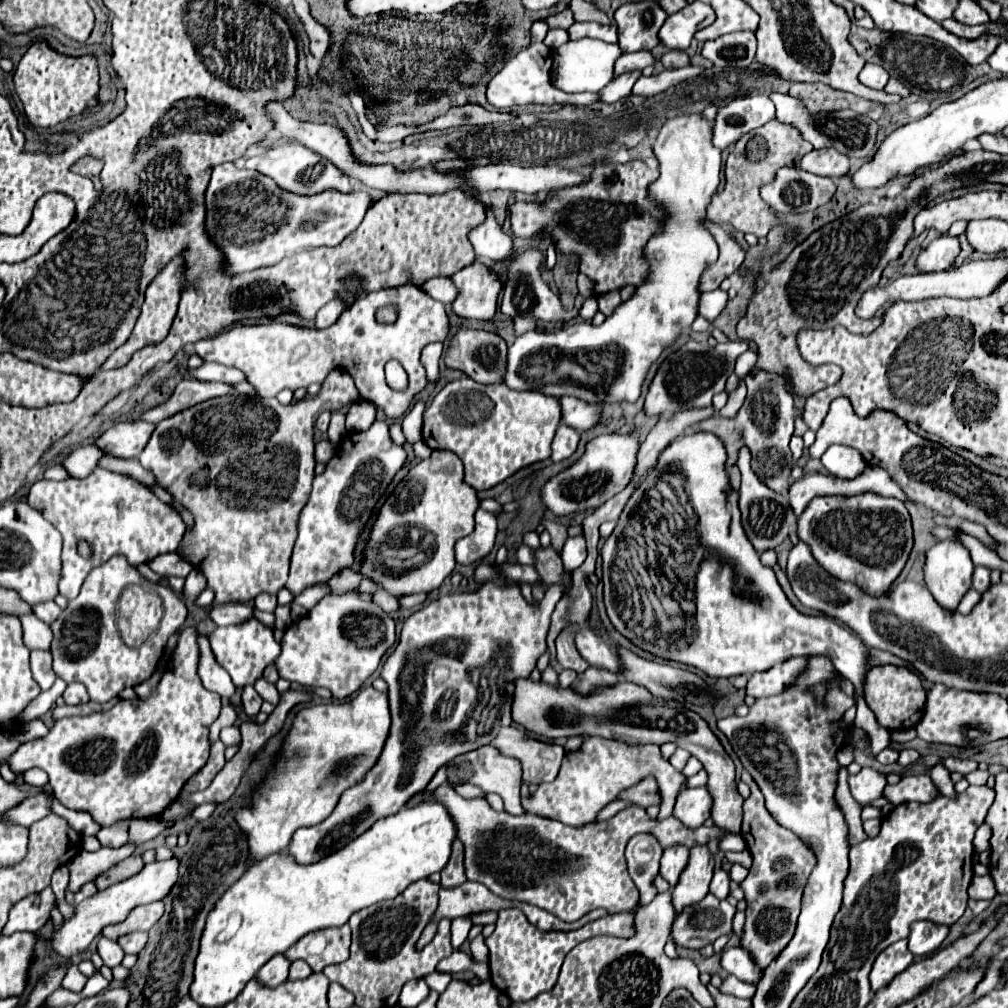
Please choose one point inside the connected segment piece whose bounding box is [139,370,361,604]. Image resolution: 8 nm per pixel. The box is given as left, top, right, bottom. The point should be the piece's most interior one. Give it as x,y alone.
244,468

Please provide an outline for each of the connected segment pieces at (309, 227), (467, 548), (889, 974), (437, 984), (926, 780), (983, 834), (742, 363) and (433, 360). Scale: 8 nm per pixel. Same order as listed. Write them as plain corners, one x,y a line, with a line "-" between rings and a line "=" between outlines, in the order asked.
225,162
213,168
213,176
209,188
205,192
205,230
213,244
223,252
223,272
225,274
241,274
251,272
255,268
271,266
293,252
303,248
317,248
317,246
339,246
341,240
351,232
353,224
359,224
371,204
367,192
323,192
317,196
297,196
291,192
281,190
271,178
255,172
255,170
241,170
233,162
=
479,508
475,514
475,530
469,536
457,540
455,544
457,562
473,564
481,560
485,554
491,552
495,534
497,534
497,518
491,512
=
899,940
891,946
887,946
875,960
869,980
871,980
871,990
877,992
879,988
887,986
899,972
909,968
913,962
913,954
907,948
907,940
=
431,972
427,978
425,978
425,982
427,982
427,986
431,988
431,990
435,990
435,992
443,992
445,988
447,988
447,984
449,984
449,980
451,980
451,976
449,974
445,974
445,972
=
919,774
919,776
905,776
901,778
899,784
895,786
885,786
885,794
889,798
891,804
899,806
903,802
911,802
911,800
917,800
917,802
931,802
939,796
939,788
933,784
931,776
929,774
=
981,824
975,832
975,840
973,840
973,846
975,846
975,852
981,854
985,850
989,850
989,838
991,838
991,828
987,824
=
747,350
741,358
737,358
737,364
735,364
735,374
737,374
739,378
745,378
745,376
753,370
755,362
757,362
757,354
755,354
753,350
=
439,342
430,343
425,346
421,353
421,363
427,370
427,380
437,382
439,380
439,356
443,351
443,344

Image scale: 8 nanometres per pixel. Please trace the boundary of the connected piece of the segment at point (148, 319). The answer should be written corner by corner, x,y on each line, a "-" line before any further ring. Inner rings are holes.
179,258
171,260
169,266
163,268
163,272
157,274
155,280
149,284
149,288
147,288
147,292
145,292
145,300
141,307
141,316
139,316
139,320
137,320
137,324
135,324
133,334
129,336
129,340
127,340
121,348
117,348
117,350
107,358
107,362
103,364
105,370
107,370
107,368
125,366
125,364
131,360
133,352
145,348
145,344
159,344
159,342
169,334
171,322
173,322
175,314
177,314
179,290
181,290
181,286
183,286
183,284
181,284
181,272
183,272
181,266
183,266
183,262
181,262

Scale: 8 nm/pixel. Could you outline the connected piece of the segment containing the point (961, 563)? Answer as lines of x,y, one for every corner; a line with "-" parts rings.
941,540
927,552
925,584
945,610
957,610
961,598
971,588
973,570
973,560
963,544

